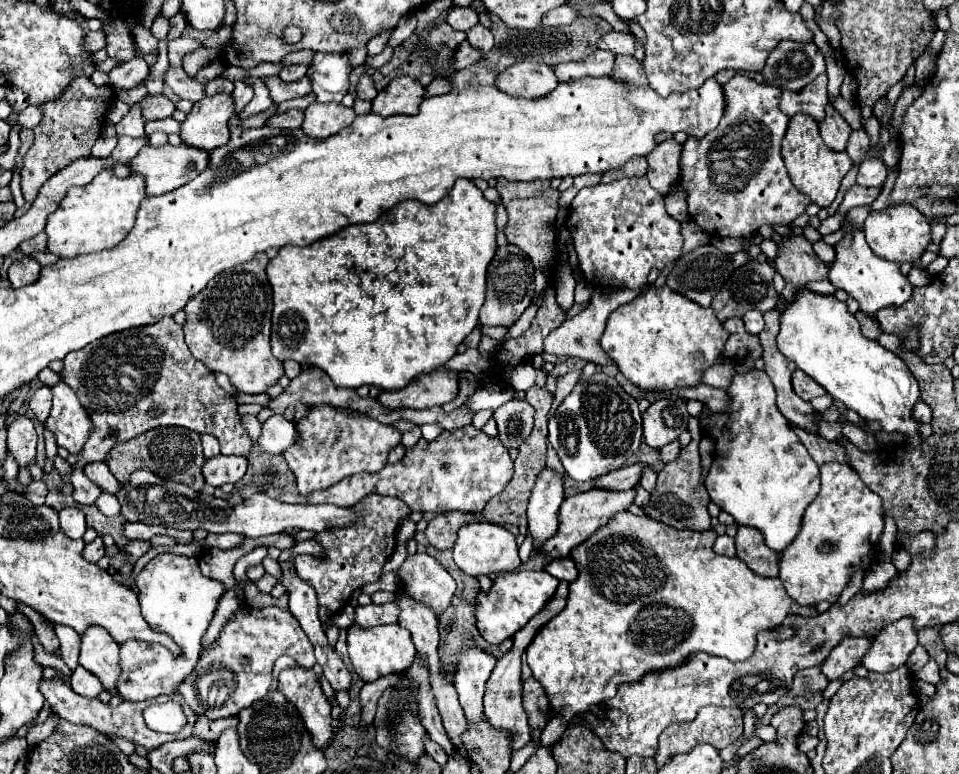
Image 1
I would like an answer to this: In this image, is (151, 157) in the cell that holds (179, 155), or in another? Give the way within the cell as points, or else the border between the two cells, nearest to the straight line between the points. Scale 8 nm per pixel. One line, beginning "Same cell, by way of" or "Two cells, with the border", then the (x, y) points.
Same cell, by way of (165, 154)

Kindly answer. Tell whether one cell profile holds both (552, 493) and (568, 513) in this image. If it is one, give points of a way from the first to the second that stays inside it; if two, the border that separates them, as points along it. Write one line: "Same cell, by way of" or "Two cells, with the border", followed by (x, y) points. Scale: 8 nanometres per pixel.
Two cells, with the border (535, 548), (547, 540), (547, 538), (557, 533), (559, 508), (567, 494)

